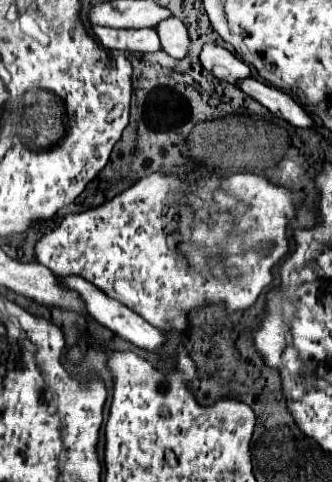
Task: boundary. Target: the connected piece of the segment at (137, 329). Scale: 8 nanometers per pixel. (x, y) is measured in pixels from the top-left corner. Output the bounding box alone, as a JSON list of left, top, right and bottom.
[57,275,163,351]

